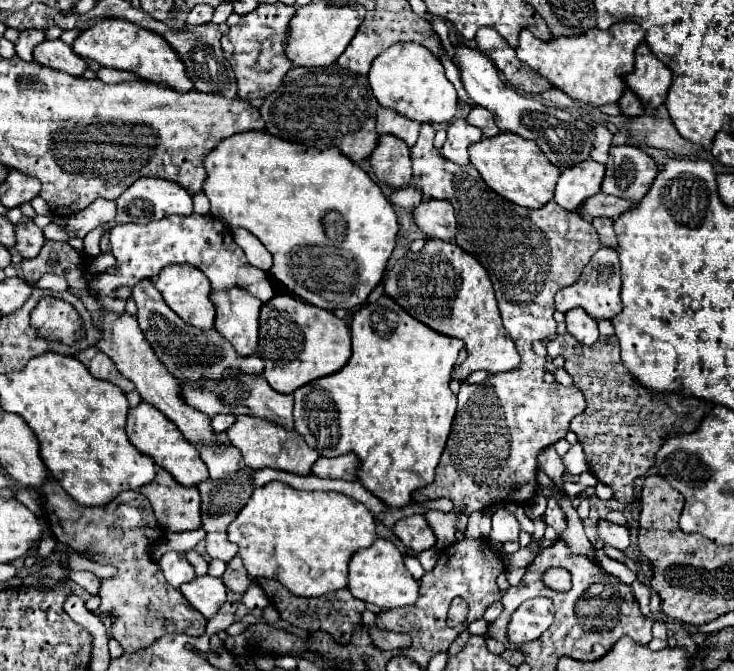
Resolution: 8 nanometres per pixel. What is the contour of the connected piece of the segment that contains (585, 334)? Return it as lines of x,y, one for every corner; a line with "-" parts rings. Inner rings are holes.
572,308
570,312
566,312
566,328
584,346
592,346
598,340
596,320
590,320
590,316
582,312
582,308

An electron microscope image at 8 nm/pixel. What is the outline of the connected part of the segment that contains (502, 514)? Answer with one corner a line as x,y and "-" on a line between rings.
506,508
496,510
492,514
492,530
490,530
490,540
492,542
518,542
518,534
520,534
520,524
514,518
514,514
510,514

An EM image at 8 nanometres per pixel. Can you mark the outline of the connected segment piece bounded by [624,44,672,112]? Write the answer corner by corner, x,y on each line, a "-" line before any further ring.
640,44
636,48
634,70
624,76
624,82
642,102
644,112
652,112
666,102
672,72
652,54
648,44

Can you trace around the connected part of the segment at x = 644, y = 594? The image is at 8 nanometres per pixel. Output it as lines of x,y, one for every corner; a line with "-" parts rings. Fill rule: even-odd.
636,580
636,582
632,584
632,590
634,590
634,596
636,596
638,604
640,604
642,614
650,616
650,608
648,608
648,602
650,602
650,590
648,590
648,586
644,586
642,582

